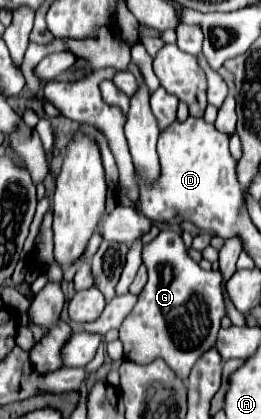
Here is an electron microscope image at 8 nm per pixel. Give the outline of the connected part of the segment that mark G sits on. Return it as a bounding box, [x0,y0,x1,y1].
[120,230,224,378]

